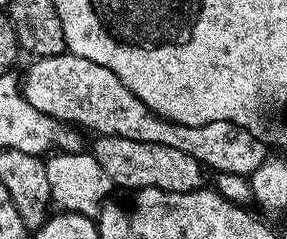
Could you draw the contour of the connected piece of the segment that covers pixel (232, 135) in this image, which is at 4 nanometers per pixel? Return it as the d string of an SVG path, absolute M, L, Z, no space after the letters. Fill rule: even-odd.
M52 55L46 59L37 57L25 71L21 91L25 100L47 113L47 117L58 119L86 132L97 131L98 136L114 135L127 137L127 141L147 141L159 145L171 145L195 157L202 168L213 173L237 174L249 176L259 169L267 157L265 147L256 139L252 130L227 121L211 121L207 125L179 125L161 115L156 115L111 69L87 61L87 57L78 55ZM86 127L86 128L85 128ZM210 167L210 168L209 168Z

